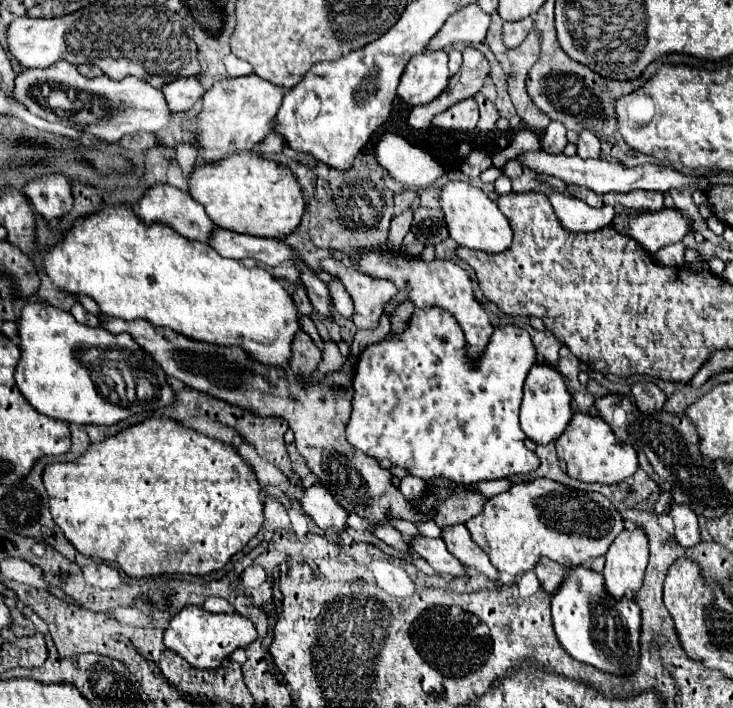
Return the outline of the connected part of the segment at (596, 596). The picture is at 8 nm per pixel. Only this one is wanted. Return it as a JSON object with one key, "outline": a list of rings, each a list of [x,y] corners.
{"outline":[[[568,568],[566,582],[552,594],[552,622],[562,648],[578,662],[602,672],[630,676],[640,660],[640,608],[634,600],[612,600],[604,592],[604,578],[590,568]]]}

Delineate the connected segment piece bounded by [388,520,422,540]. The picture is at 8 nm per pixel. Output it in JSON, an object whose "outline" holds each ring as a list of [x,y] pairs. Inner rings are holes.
{"outline":[[[388,520],[388,522],[390,522],[396,530],[400,530],[400,532],[402,532],[402,536],[404,536],[404,538],[408,538],[408,540],[422,536],[422,534],[418,532],[416,524],[412,524],[412,522],[406,522],[406,520]]]}

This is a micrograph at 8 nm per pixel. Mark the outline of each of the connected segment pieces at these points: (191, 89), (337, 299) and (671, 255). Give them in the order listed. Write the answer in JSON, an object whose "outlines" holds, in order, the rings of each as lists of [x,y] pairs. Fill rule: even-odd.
{"outlines":[[[[180,78],[162,86],[162,94],[166,98],[170,112],[186,112],[190,110],[204,94],[200,82],[196,78]]],[[[340,280],[328,283],[335,309],[344,317],[351,317],[354,312],[353,301]]],[[[678,242],[674,246],[664,246],[660,252],[654,254],[654,260],[658,264],[664,264],[664,266],[680,266],[680,264],[684,264],[684,244]]]]}

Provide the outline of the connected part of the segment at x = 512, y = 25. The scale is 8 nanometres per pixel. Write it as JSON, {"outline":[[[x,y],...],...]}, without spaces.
{"outline":[[[524,18],[524,20],[518,20],[518,22],[504,22],[502,42],[506,44],[506,48],[516,48],[528,36],[532,26],[534,26],[532,18]]]}

